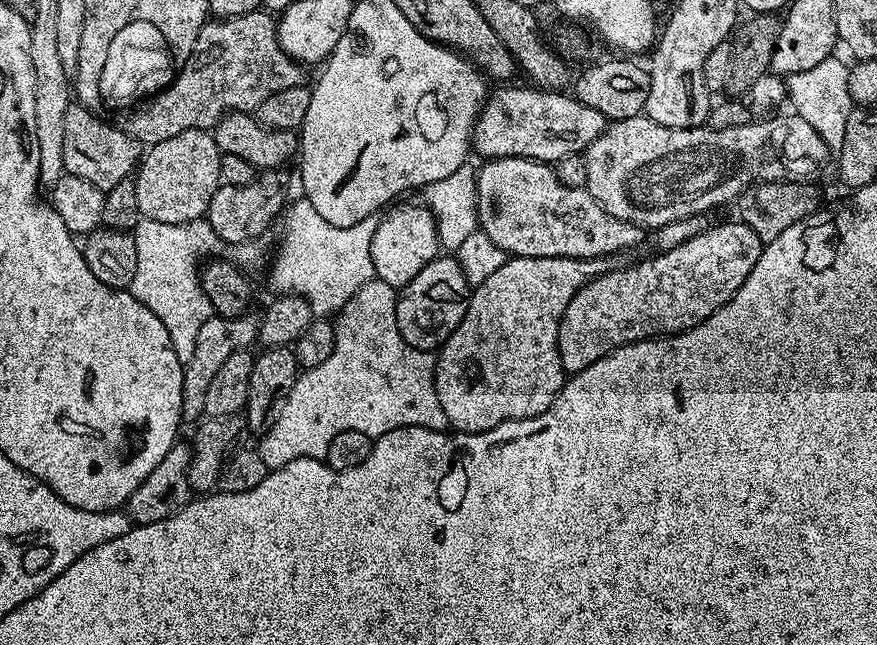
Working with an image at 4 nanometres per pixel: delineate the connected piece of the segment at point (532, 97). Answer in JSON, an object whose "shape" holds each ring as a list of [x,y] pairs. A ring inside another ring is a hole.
{"shape":[[[500,86],[491,93],[480,110],[480,116],[476,119],[476,127],[472,130],[472,144],[481,152],[481,157],[497,160],[513,156],[514,158],[526,158],[527,160],[543,160],[555,162],[566,158],[571,152],[583,153],[605,130],[609,121],[598,110],[586,106],[576,99],[575,95],[559,92],[545,92],[535,86],[528,88],[508,88],[512,86]]]}

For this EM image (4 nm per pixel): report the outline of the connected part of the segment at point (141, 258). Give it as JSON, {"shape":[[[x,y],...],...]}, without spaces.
{"shape":[[[204,218],[185,224],[163,224],[141,219],[134,235],[138,246],[138,270],[134,270],[130,291],[138,302],[142,302],[142,306],[146,306],[146,310],[158,314],[162,326],[166,326],[166,334],[170,334],[170,346],[174,346],[174,354],[178,354],[183,365],[190,362],[194,354],[194,342],[198,342],[202,322],[214,315],[210,298],[200,282],[200,274],[202,262],[207,261],[222,242]]]}

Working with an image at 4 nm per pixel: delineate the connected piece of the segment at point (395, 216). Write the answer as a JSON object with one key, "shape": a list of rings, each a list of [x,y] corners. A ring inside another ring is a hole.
{"shape":[[[417,202],[417,204],[404,204],[401,208],[395,208],[387,213],[389,216],[385,220],[381,219],[377,223],[370,244],[370,258],[374,262],[375,279],[399,290],[405,288],[417,276],[422,266],[436,259],[441,246],[440,229],[435,216],[427,206]]]}

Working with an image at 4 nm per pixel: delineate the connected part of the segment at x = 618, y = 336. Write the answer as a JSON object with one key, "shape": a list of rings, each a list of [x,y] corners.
{"shape":[[[739,222],[713,223],[702,234],[690,238],[690,242],[674,246],[674,250],[657,251],[656,256],[649,260],[640,260],[629,268],[613,267],[595,276],[578,289],[574,298],[570,298],[570,306],[566,306],[566,314],[562,314],[562,322],[558,326],[558,354],[565,373],[575,374],[586,370],[586,366],[594,366],[598,358],[627,344],[685,332],[698,326],[710,318],[710,314],[726,306],[730,298],[734,298],[742,282],[746,282],[750,270],[754,270],[754,262],[758,262],[764,246],[765,241],[760,240],[750,226]]]}

